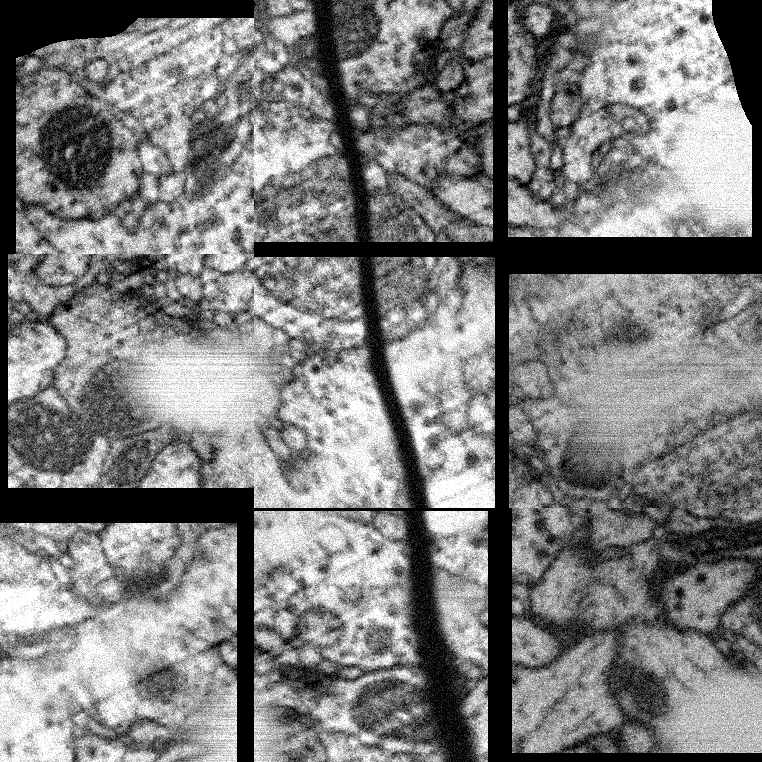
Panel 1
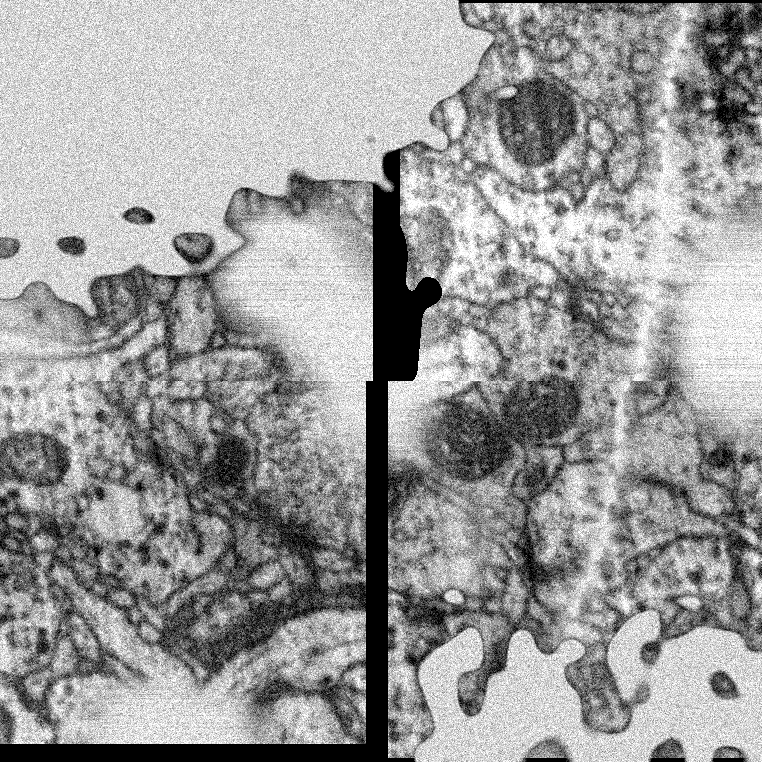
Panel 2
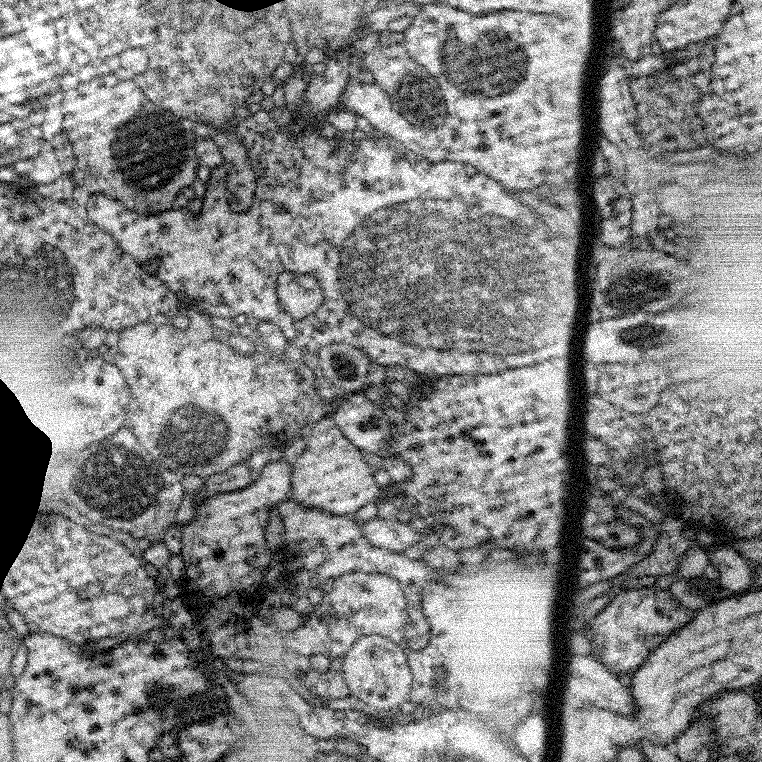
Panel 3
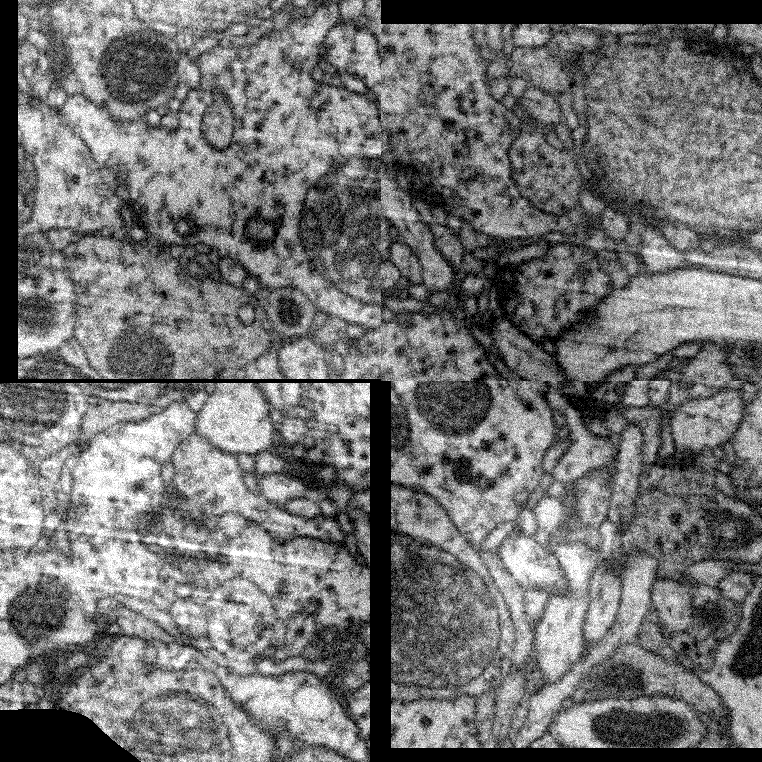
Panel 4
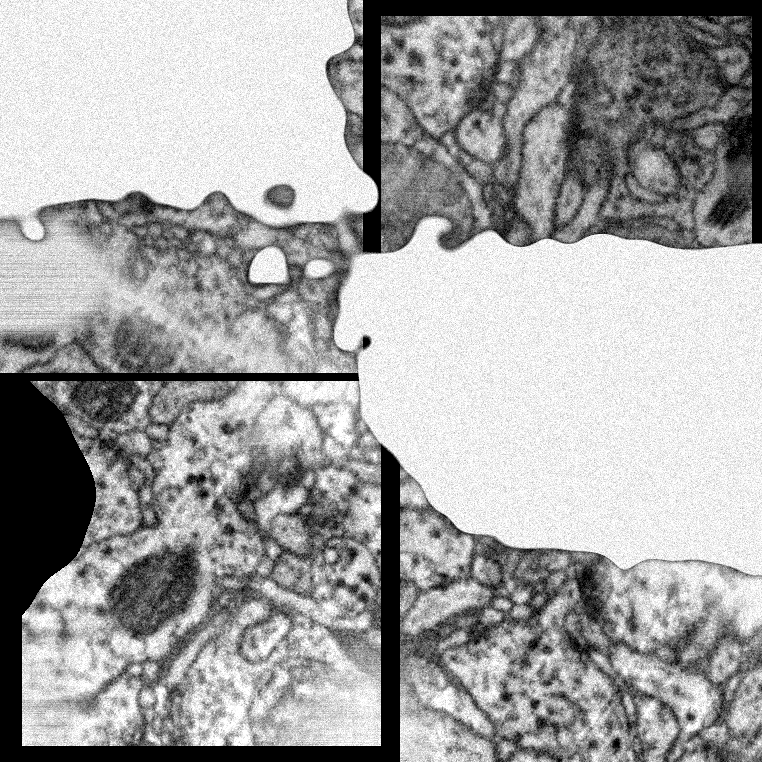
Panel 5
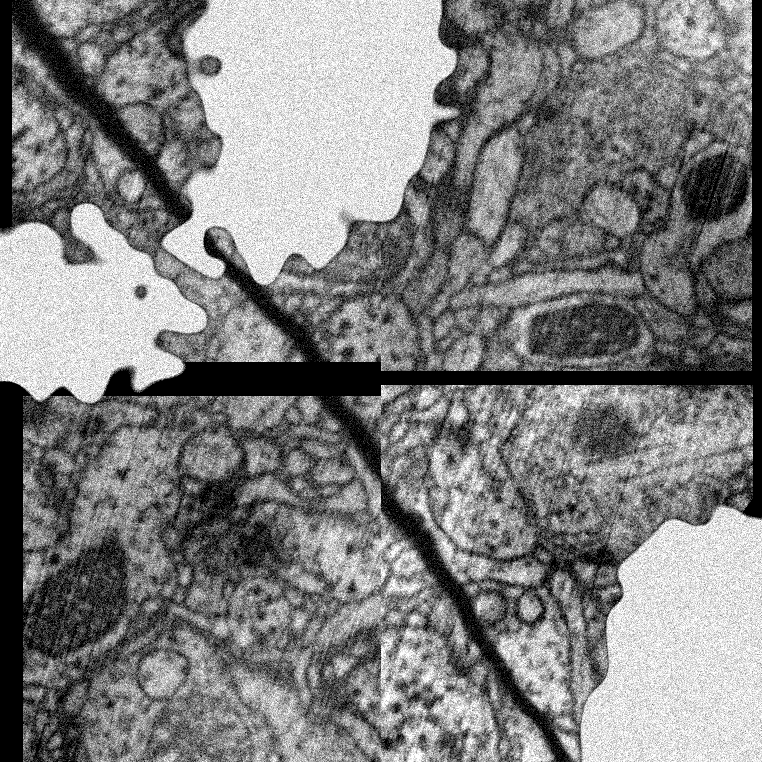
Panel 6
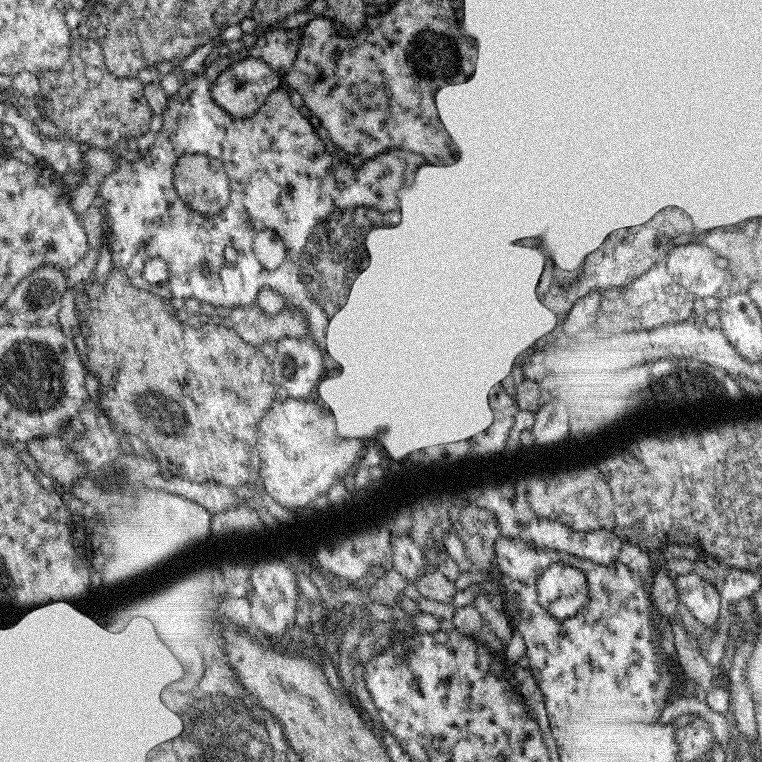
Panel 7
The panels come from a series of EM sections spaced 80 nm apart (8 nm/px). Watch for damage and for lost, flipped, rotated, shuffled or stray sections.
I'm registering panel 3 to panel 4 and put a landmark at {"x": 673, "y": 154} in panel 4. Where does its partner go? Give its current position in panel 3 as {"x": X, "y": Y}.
{"x": 750, "y": 477}

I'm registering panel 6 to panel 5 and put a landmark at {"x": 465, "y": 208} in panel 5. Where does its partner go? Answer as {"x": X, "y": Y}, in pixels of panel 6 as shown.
{"x": 413, "y": 228}

